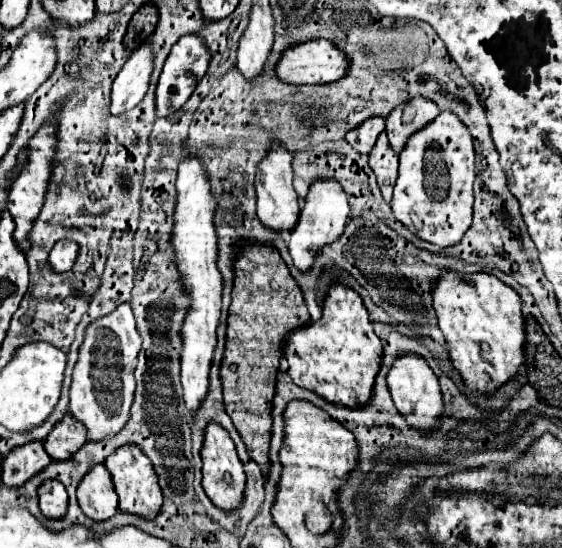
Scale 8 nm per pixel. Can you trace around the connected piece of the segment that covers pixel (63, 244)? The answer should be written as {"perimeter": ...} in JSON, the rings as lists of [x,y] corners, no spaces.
{"perimeter":[[[71,239],[57,241],[55,247],[51,249],[51,255],[49,255],[53,271],[55,273],[69,271],[77,259],[77,253],[79,253],[79,245],[75,241],[71,241]]]}

